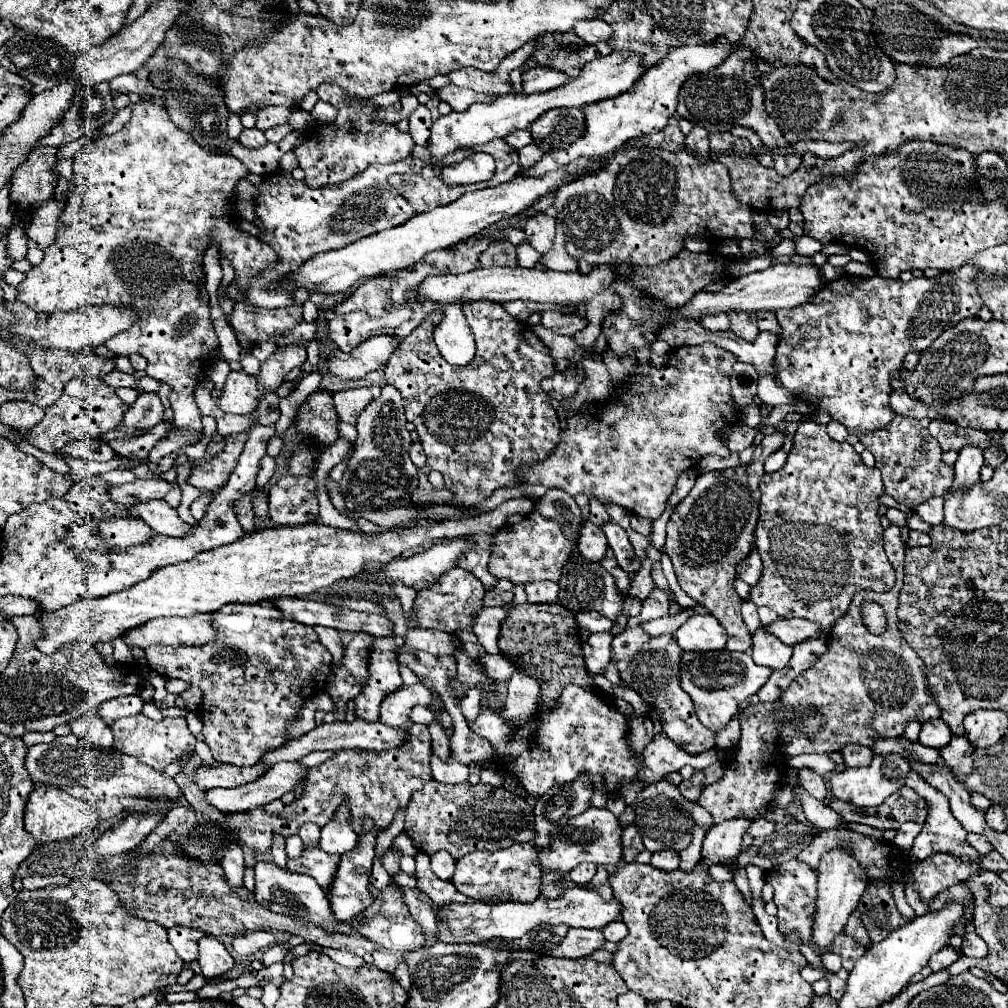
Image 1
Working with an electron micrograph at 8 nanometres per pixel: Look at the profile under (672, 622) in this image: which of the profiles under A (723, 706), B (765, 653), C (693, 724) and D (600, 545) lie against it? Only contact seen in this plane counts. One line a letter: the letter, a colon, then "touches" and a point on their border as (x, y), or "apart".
A: apart
B: apart
C: touches (654, 636)
D: apart

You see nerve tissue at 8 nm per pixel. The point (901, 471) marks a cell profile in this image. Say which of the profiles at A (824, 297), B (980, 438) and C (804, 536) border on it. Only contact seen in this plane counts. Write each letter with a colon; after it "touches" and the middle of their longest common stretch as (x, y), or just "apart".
A: touches (879, 428)
B: touches (934, 438)
C: touches (881, 478)

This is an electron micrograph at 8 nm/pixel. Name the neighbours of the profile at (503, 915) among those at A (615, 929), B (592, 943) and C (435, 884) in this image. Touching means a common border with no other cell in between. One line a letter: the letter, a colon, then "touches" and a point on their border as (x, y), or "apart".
A: touches (610, 922)
B: touches (585, 928)
C: touches (452, 902)

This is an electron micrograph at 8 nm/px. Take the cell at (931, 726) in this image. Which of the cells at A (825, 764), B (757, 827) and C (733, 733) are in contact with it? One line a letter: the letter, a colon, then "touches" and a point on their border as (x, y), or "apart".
A: apart
B: apart
C: apart

